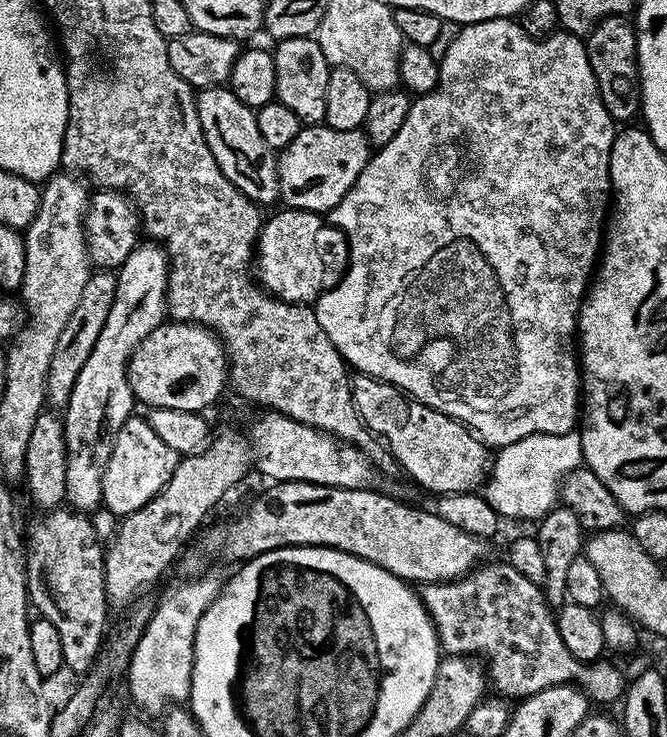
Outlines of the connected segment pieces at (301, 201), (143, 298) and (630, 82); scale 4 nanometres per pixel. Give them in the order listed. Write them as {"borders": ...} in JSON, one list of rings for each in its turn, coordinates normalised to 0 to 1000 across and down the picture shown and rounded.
{"borders":[[[[487,167],[451,172],[447,187],[441,187],[441,193],[435,193],[435,198],[429,198],[417,212],[418,270],[427,271],[424,275],[430,281],[447,282],[451,288],[496,289],[498,282],[507,280],[507,274],[513,274],[516,265],[528,256],[553,216],[555,197],[541,175],[501,176]]],[[[234,328],[211,330],[177,365],[175,393],[157,441],[135,483],[117,505],[100,552],[93,559],[96,601],[102,605],[100,682],[112,693],[138,697],[154,676],[156,635],[183,578],[201,563],[201,539],[192,521],[192,490],[220,456],[249,434],[252,349]]],[[[910,22],[897,30],[897,35],[879,52],[876,61],[879,68],[879,79],[885,79],[885,95],[891,95],[891,111],[897,117],[897,128],[903,133],[903,144],[909,144],[909,149],[918,157],[919,164],[942,163],[936,166],[948,166],[948,163],[961,156],[960,145],[960,91],[957,90],[957,57],[954,56],[954,45],[951,33],[942,22]]]]}

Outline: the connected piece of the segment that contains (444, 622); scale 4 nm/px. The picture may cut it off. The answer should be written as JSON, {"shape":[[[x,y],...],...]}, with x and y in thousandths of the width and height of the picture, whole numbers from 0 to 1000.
{"shape":[[[733,763],[721,764],[718,768],[709,769],[697,780],[691,780],[678,787],[661,787],[658,791],[637,791],[633,801],[633,813],[636,815],[636,825],[642,829],[643,836],[648,839],[648,845],[652,847],[655,859],[660,866],[660,871],[664,883],[672,887],[688,887],[691,891],[703,893],[724,893],[727,890],[732,894],[729,897],[729,912],[738,923],[744,927],[744,934],[750,939],[757,939],[762,944],[774,944],[772,947],[787,947],[798,944],[802,939],[811,938],[822,932],[837,932],[840,929],[862,929],[868,935],[874,935],[876,942],[882,946],[883,951],[892,953],[894,950],[900,955],[918,955],[931,948],[939,938],[939,917],[934,917],[927,908],[918,901],[910,901],[910,894],[901,893],[892,898],[877,898],[861,893],[861,887],[855,887],[855,882],[849,882],[849,871],[843,871],[840,864],[840,856],[834,852],[832,840],[816,837],[817,807],[814,796],[808,791],[795,788],[789,780],[778,777],[762,763],[753,763],[753,765],[732,765]]]}

